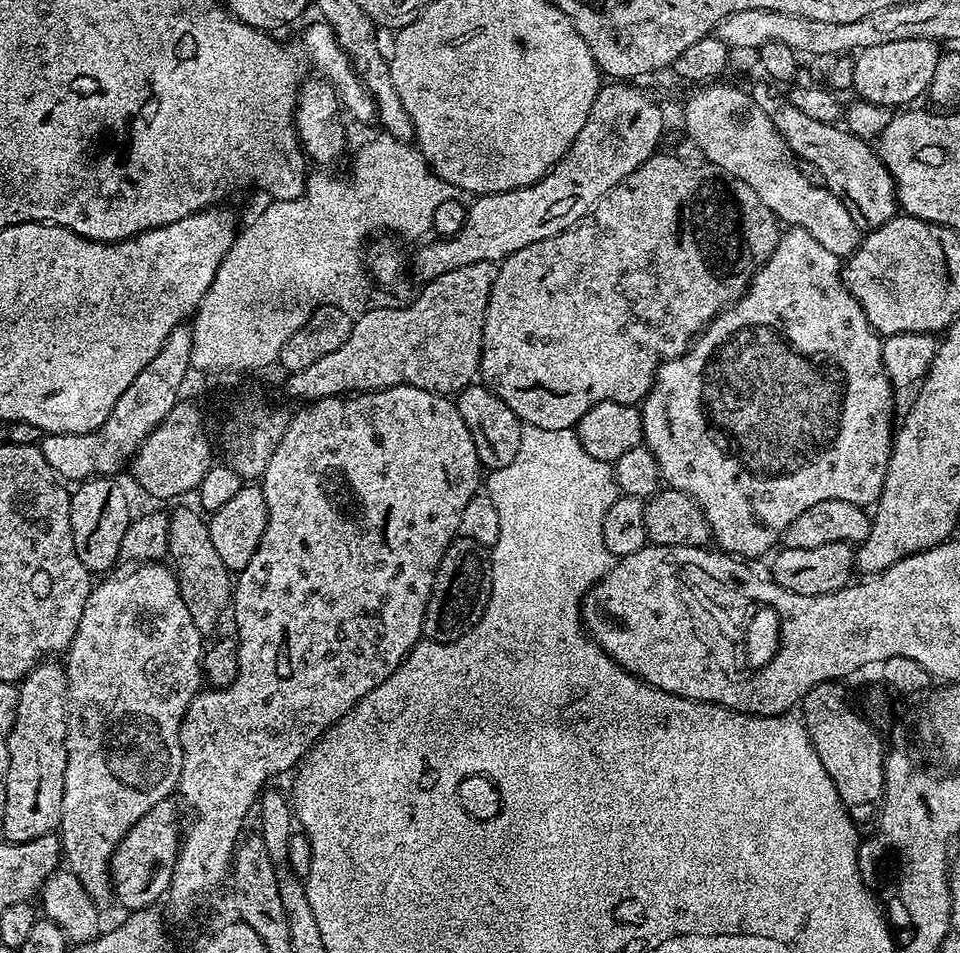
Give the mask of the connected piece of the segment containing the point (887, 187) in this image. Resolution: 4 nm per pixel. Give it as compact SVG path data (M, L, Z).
M763 83L750 88L753 102L760 107L762 114L766 114L766 118L770 118L770 122L774 122L774 130L782 134L793 157L799 158L805 165L808 163L816 167L817 174L821 176L817 177L825 188L829 188L839 198L842 206L850 210L850 218L854 218L858 227L871 230L890 222L890 218L898 215L896 183L892 181L890 170L880 159L879 151L873 145L871 148L867 139L854 135L847 127L817 122L807 114L802 114L802 110L798 110L783 95L775 96L771 83Z

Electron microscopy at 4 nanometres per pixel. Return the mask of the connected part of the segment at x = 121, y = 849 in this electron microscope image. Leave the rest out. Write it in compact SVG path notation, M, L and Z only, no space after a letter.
M171 799L158 802L122 838L112 856L112 882L114 896L124 910L150 908L157 902L156 899L167 897L168 887L174 874L174 866L178 862L181 837L176 836L176 812L172 809Z

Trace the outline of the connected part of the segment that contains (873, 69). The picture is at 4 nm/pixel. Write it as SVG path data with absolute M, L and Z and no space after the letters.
M902 38L902 42L886 42L882 46L870 46L859 49L854 56L854 82L852 88L859 99L877 104L889 110L900 110L911 100L916 100L927 93L930 82L934 78L934 70L938 70L938 62L942 48L937 41L926 38Z

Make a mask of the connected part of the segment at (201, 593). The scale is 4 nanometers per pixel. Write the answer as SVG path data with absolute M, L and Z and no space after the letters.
M193 508L171 509L168 517L168 556L180 587L182 602L186 602L186 610L190 610L190 618L194 618L194 626L198 626L201 637L208 638L219 626L224 611L227 608L229 611L233 603L234 580L228 568L222 566L222 558L218 558L214 551L214 542L210 542L207 519Z

